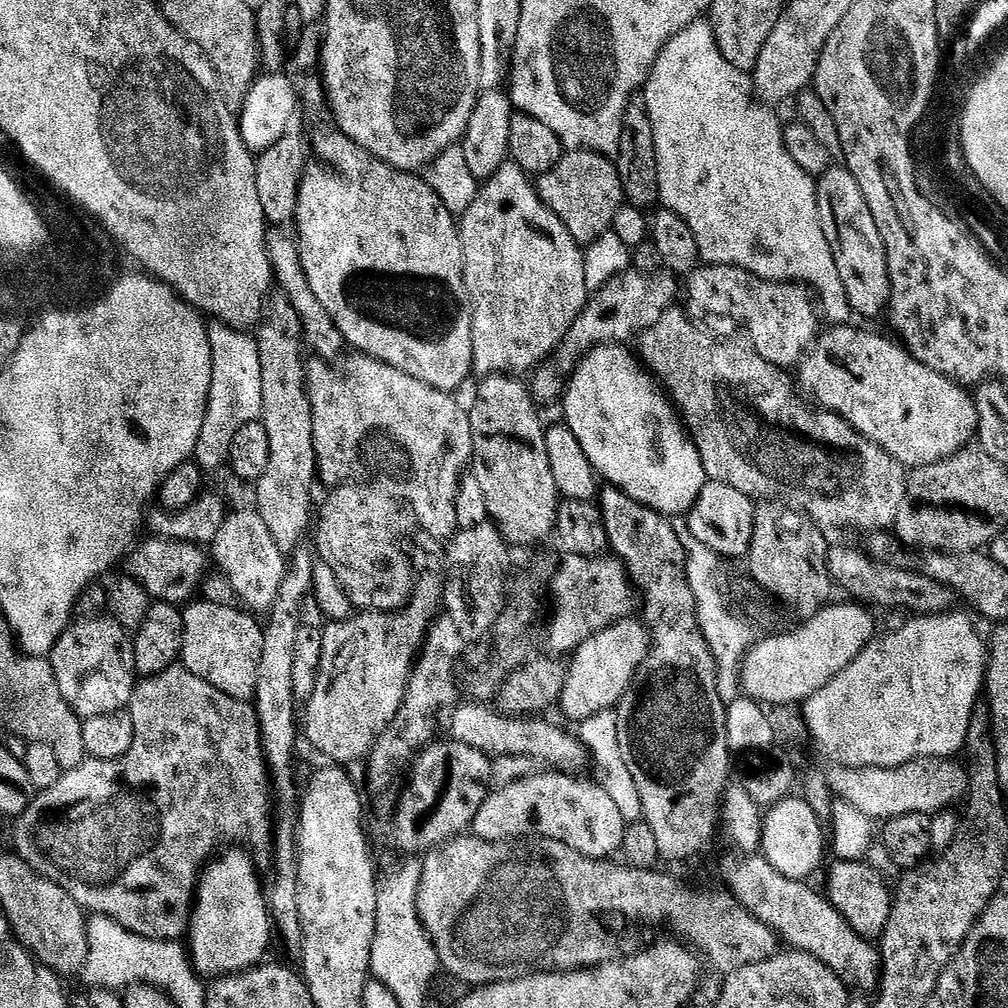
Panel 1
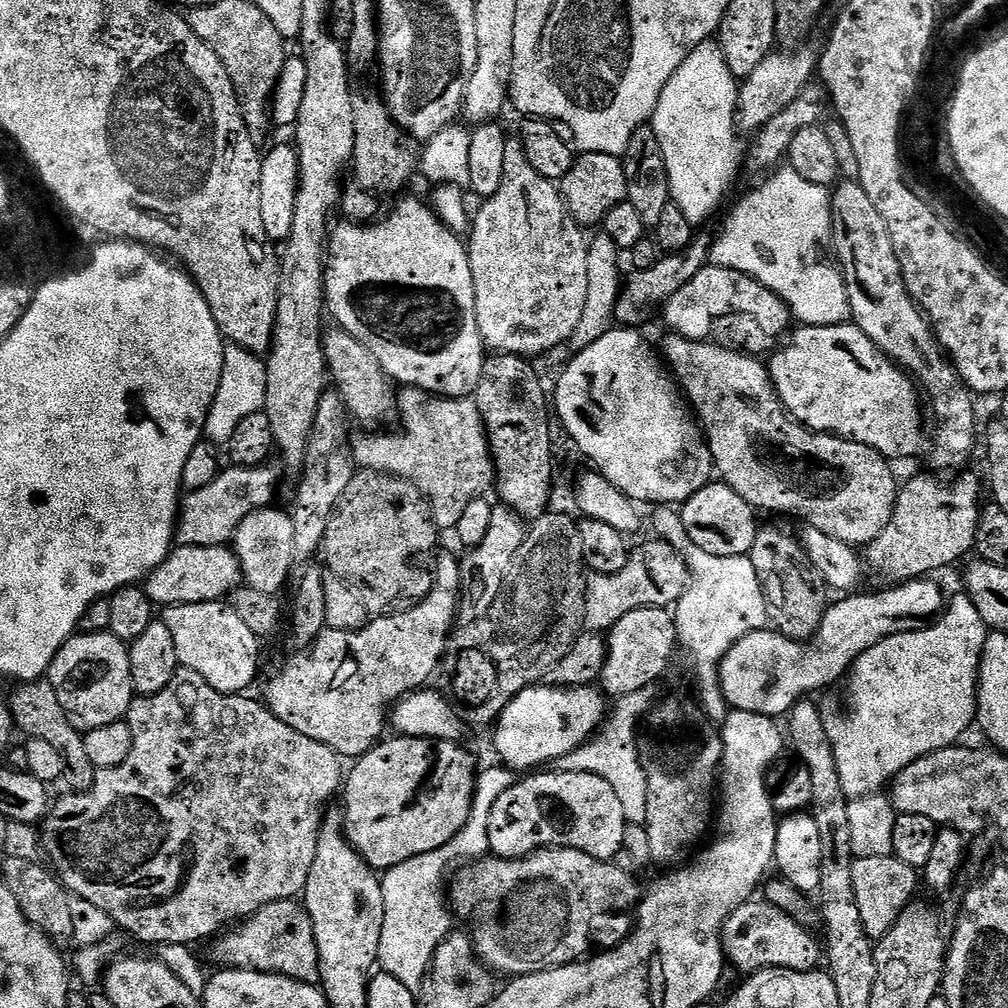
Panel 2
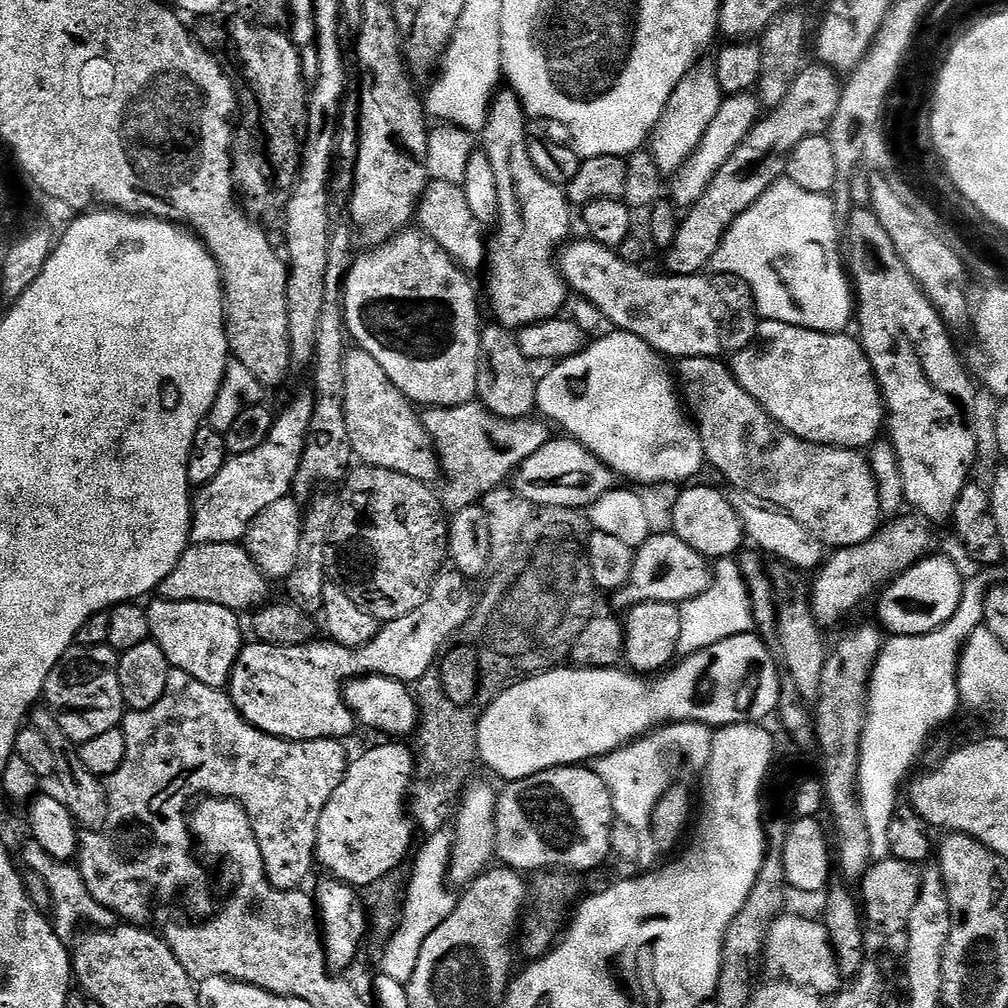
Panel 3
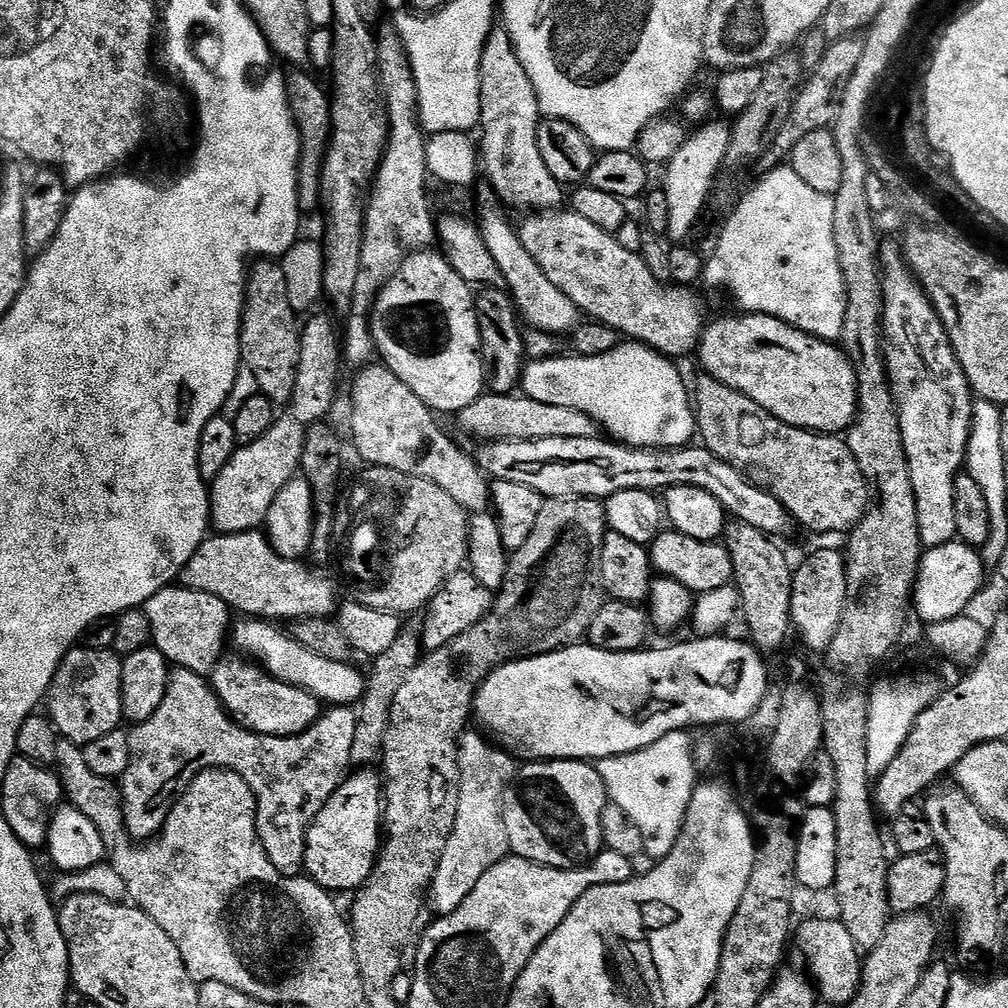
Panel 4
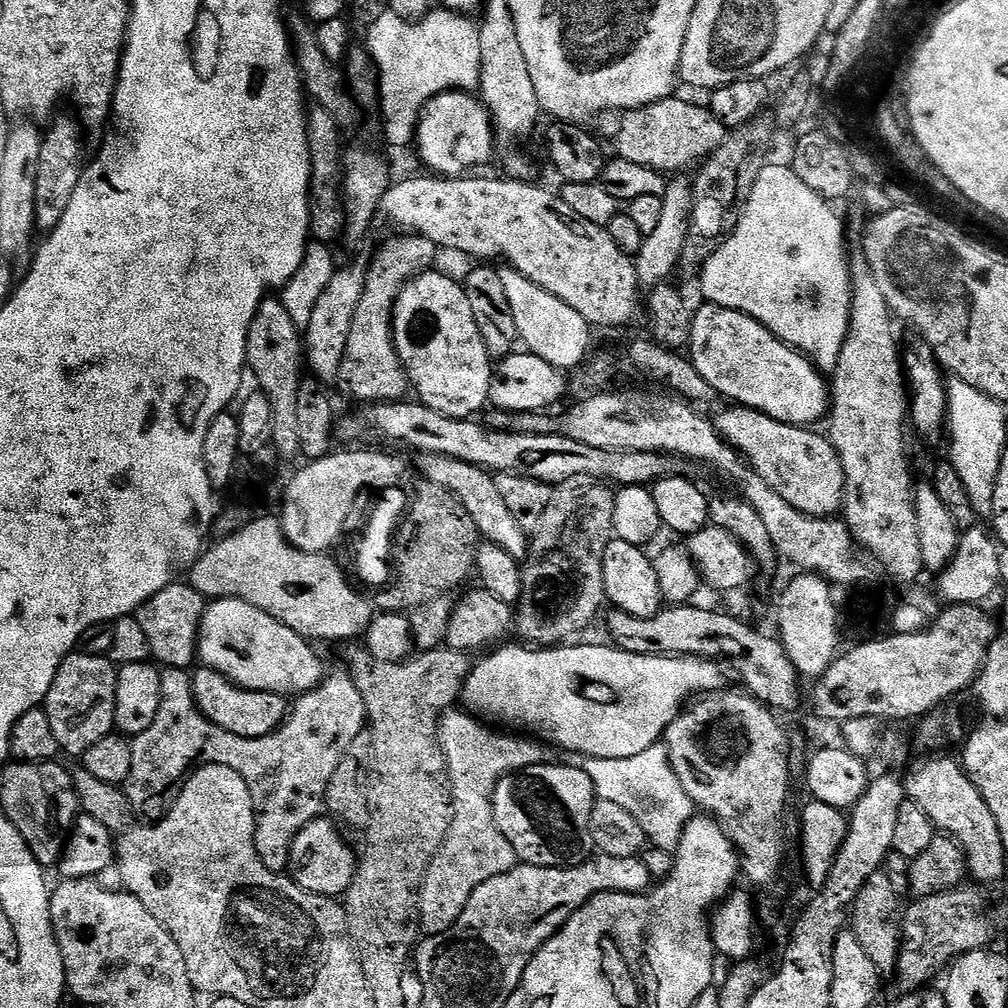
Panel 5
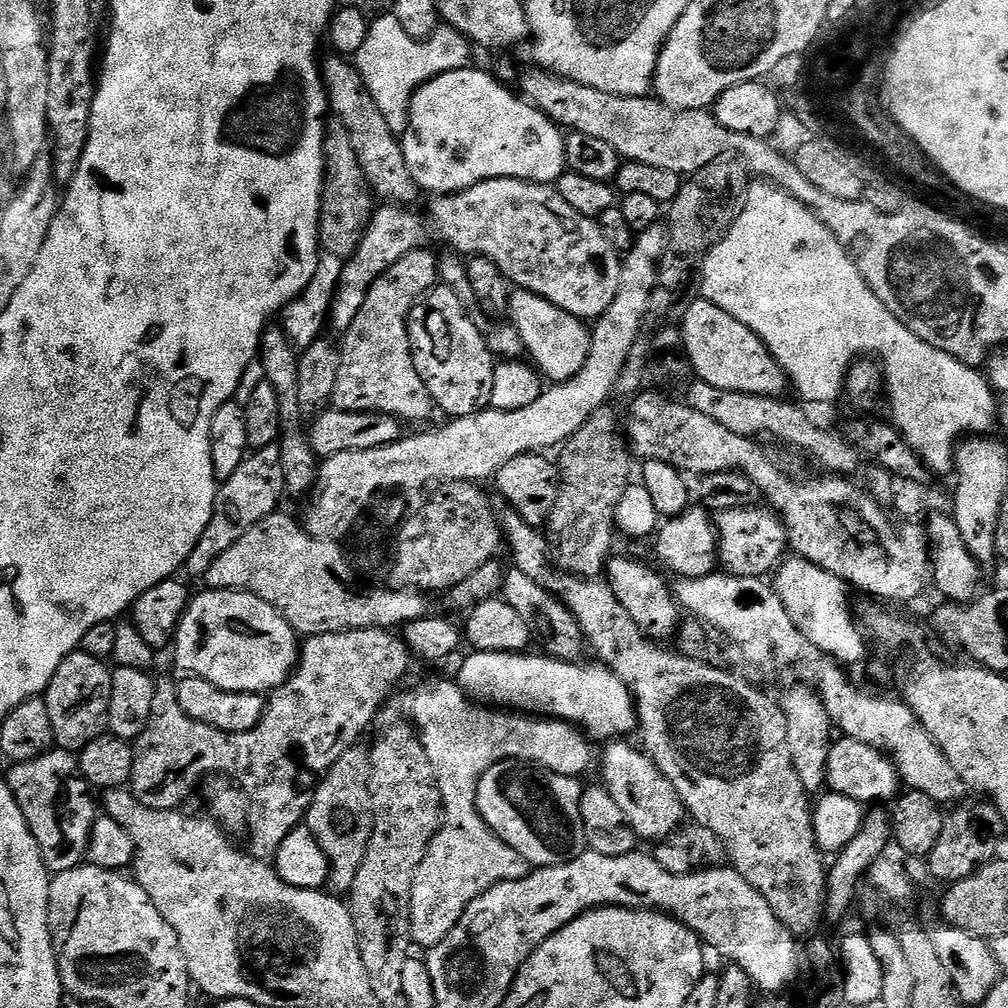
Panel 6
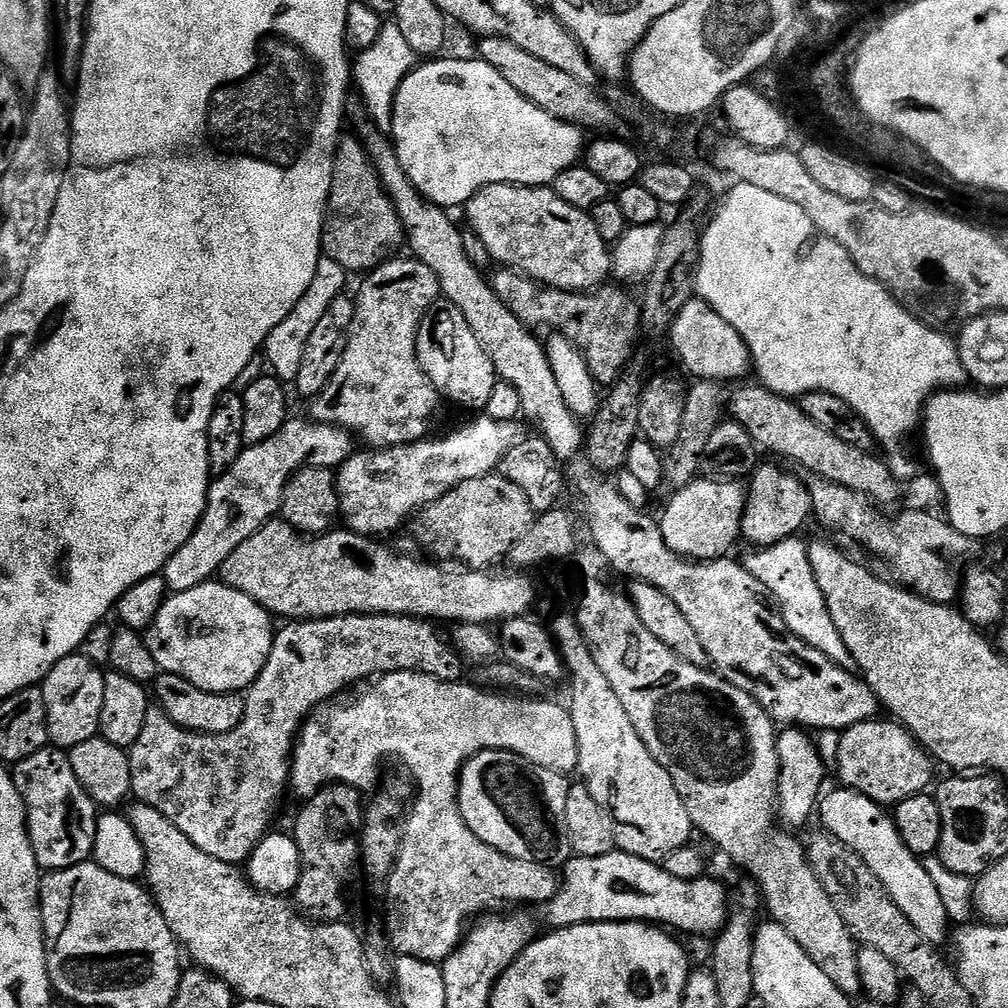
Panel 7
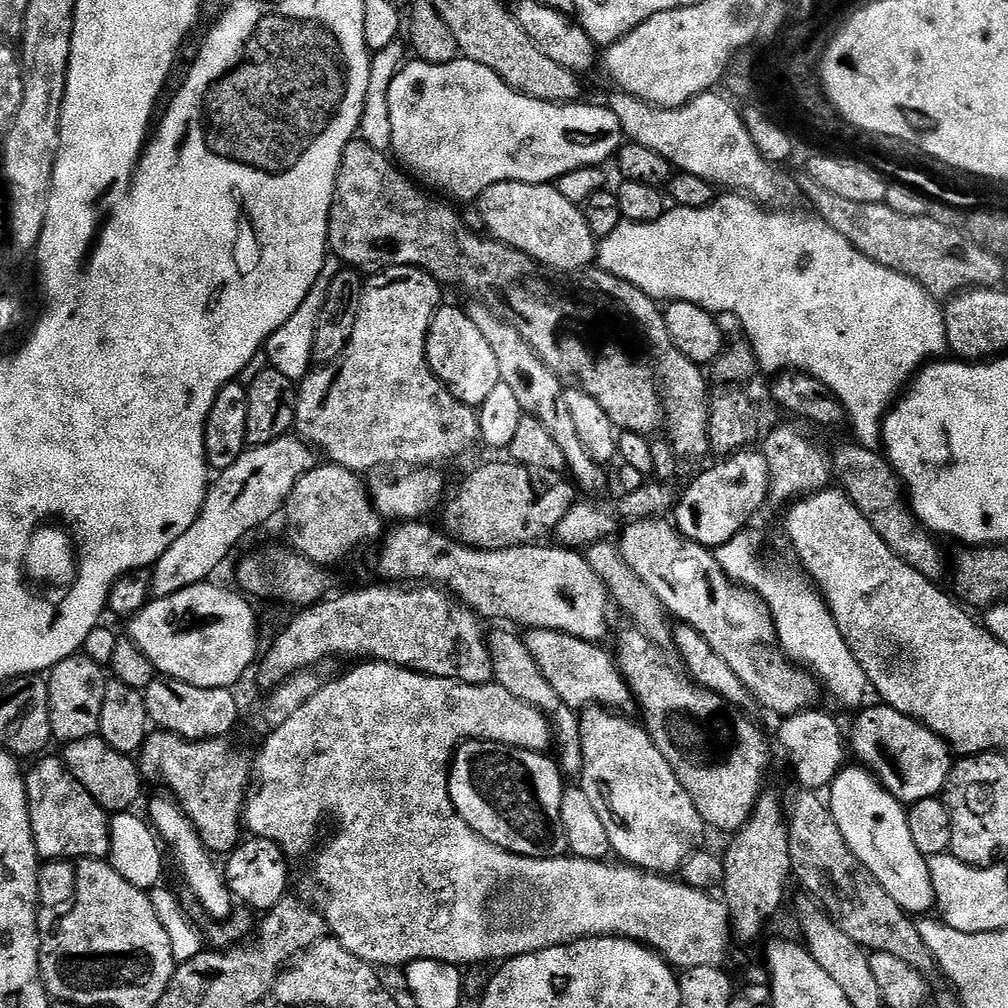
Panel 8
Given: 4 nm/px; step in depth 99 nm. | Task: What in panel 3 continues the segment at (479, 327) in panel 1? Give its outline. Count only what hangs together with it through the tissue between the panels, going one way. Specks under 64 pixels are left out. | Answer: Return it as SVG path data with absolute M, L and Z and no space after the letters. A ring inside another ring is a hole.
M504 91L497 95L492 115L482 133L482 150L494 164L500 199L500 218L494 225L496 233L493 236L491 233L487 245L486 273L488 300L496 315L493 317L499 318L507 327L519 330L528 324L554 319L564 312L570 289L555 248L563 249L573 235L574 208L565 189L547 180L538 166L534 166L528 149L529 117L515 92Z

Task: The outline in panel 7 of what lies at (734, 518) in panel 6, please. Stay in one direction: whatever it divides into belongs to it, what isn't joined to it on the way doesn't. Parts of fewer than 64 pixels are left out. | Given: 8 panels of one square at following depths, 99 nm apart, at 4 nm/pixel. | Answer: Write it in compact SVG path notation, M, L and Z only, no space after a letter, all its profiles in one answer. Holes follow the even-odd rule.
M761 463L759 467L751 473L752 488L748 492L748 501L744 507L744 520L740 523L740 530L743 539L749 540L750 543L756 544L757 549L764 549L774 546L783 540L795 537L800 531L799 528L807 522L808 516L813 515L812 510L812 493L807 483L803 484L798 477L792 472L787 472L784 468L779 468L776 464Z

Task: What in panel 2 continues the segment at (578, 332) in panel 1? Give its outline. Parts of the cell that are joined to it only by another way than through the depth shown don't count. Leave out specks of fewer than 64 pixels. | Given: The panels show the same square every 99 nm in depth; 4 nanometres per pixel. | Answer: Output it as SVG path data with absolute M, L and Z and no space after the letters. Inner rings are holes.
M693 235L692 244L686 246L686 250L681 252L669 252L661 255L660 261L654 266L650 266L650 270L645 272L633 271L632 277L628 280L628 285L623 285L621 294L614 300L614 320L620 326L640 326L644 320L644 315L651 308L659 309L668 303L668 299L682 290L682 286L686 286L686 282L690 282L690 278L694 278L694 274L698 274L703 268L709 267L710 257L712 254L713 237Z

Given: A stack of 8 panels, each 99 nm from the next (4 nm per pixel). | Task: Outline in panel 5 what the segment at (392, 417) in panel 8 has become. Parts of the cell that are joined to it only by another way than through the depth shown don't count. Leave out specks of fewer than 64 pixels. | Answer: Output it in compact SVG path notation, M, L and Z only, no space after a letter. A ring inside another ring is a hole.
M396 234L376 252L372 264L367 265L362 302L354 310L354 322L350 326L350 342L346 342L346 358L342 358L339 383L356 400L364 402L400 402L410 392L408 371L400 361L396 343L392 337L392 315L396 299L416 276L429 271L438 255L434 242L415 234Z

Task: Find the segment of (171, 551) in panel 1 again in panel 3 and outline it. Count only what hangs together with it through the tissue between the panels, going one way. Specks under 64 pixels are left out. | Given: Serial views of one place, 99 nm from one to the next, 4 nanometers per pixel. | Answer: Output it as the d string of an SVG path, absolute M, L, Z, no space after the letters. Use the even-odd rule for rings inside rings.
M243 543L192 544L182 554L178 566L174 566L160 584L158 596L174 602L210 602L244 614L247 608L256 610L269 599L268 584L269 577L256 565Z

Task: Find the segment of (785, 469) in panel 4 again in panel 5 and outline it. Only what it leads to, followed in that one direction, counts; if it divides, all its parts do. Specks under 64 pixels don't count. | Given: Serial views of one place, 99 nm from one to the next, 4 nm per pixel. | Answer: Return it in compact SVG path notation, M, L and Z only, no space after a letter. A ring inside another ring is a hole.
M724 406L714 416L716 429L721 438L735 448L749 466L794 510L811 516L835 517L844 507L847 480L844 477L842 458L827 435L820 436L816 430L804 426L783 424L764 412L743 406Z

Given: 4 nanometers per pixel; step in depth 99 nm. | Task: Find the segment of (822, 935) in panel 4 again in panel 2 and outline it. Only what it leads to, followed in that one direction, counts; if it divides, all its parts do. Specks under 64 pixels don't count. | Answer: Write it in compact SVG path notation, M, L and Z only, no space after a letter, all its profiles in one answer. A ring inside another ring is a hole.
M764 898L747 900L738 906L724 919L724 929L720 931L720 944L724 947L724 954L729 965L732 964L743 974L761 972L764 968L785 968L799 972L811 972L819 969L822 964L822 944L812 933L813 929L806 924L799 924L794 917L786 914L778 906L768 903Z

